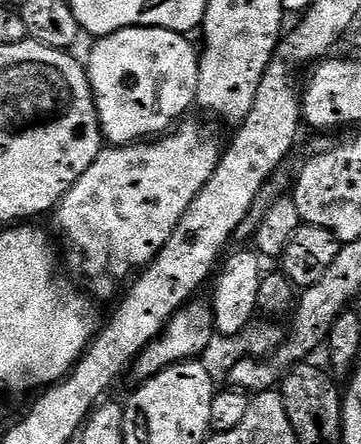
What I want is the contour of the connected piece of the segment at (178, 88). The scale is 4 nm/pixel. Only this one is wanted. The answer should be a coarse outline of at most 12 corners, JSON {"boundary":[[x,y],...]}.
{"boundary":[[125,27],[88,74],[107,144],[161,137],[195,106],[200,51]]}

